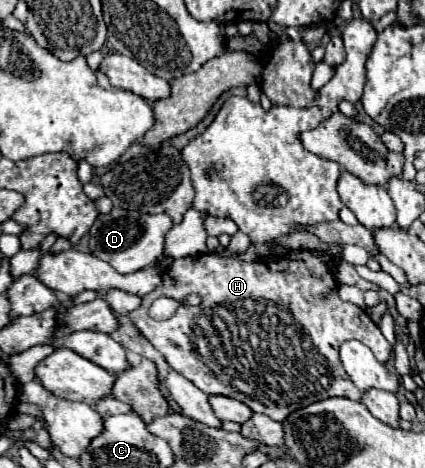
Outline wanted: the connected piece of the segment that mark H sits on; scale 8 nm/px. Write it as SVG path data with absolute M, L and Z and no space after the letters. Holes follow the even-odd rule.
M328 244L328 250L290 250L278 258L266 258L258 262L242 262L236 258L222 258L216 254L194 254L174 260L162 272L162 284L142 298L142 306L130 312L130 320L140 334L164 354L166 362L192 380L206 394L222 394L244 402L252 412L266 414L276 422L316 400L332 396L356 396L350 378L346 376L338 348L346 340L360 340L370 346L376 359L386 363L390 358L390 344L370 320L370 316L352 302L344 302L338 296L338 280L334 276L334 262L342 256L340 244ZM188 294L198 294L202 302L198 306L182 306ZM160 298L174 298L180 308L170 320L158 322L148 314L150 304Z

